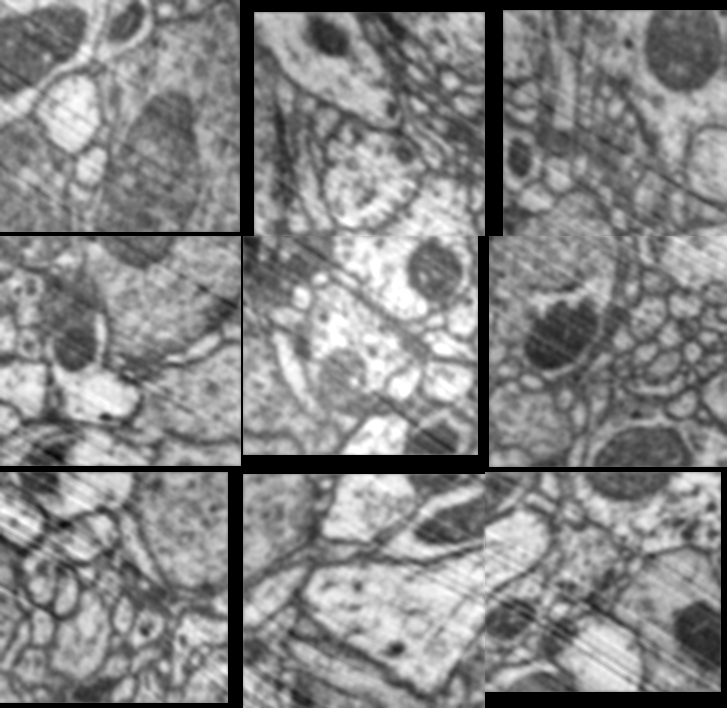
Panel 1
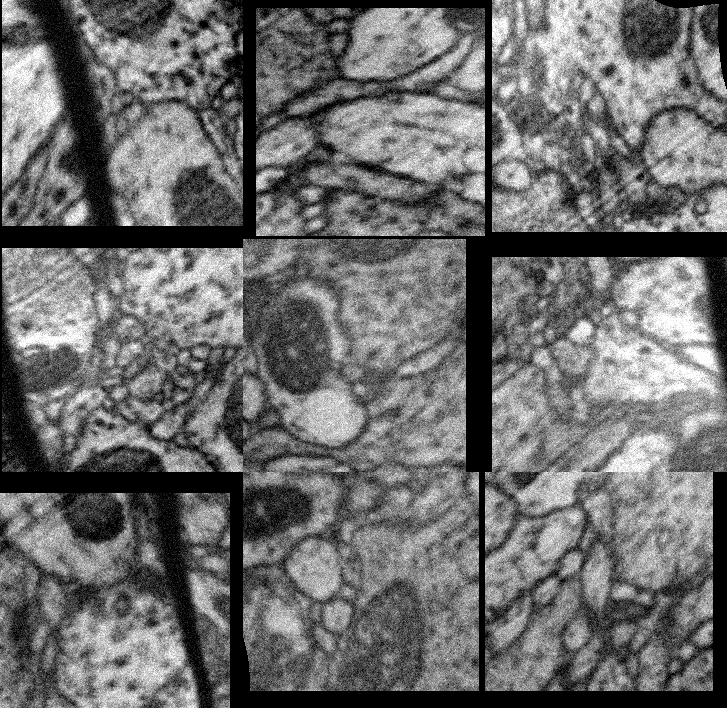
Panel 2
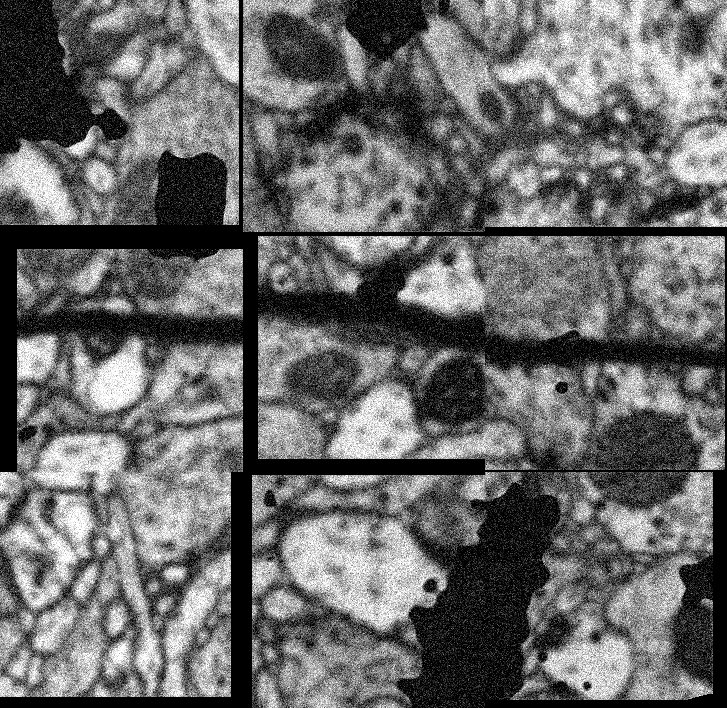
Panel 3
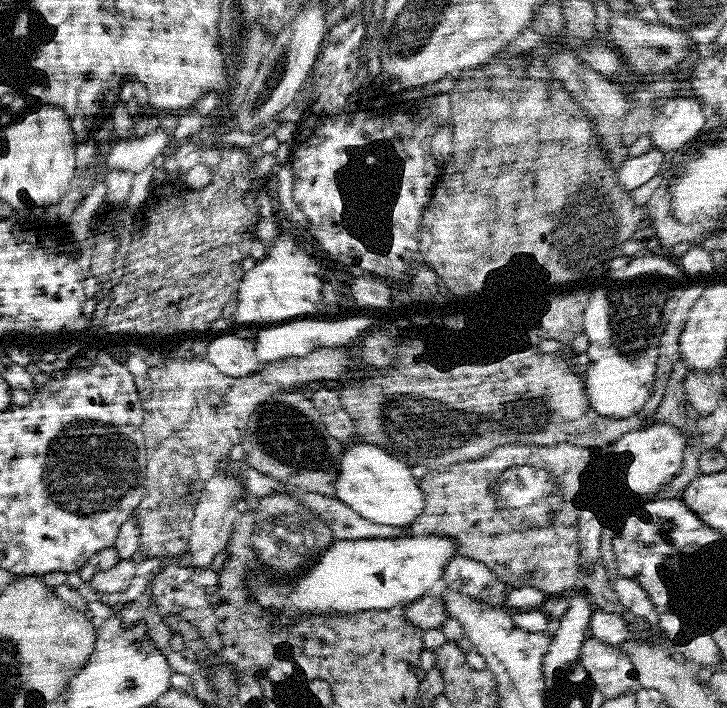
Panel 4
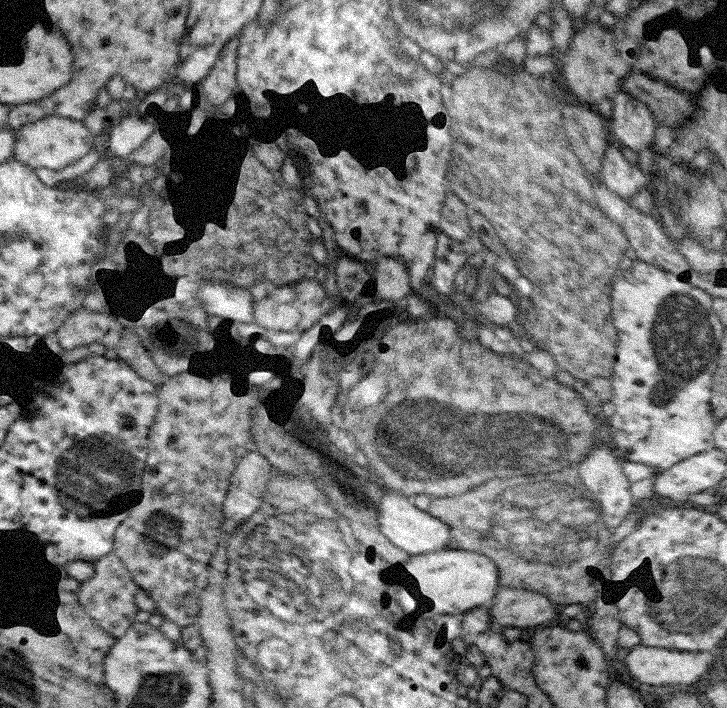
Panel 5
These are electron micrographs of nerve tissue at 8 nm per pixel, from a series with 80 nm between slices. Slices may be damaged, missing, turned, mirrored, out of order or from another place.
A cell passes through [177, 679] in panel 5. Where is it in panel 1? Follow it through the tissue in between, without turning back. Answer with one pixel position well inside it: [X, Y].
[602, 657]

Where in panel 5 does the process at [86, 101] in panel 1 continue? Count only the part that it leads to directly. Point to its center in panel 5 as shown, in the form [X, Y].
[633, 127]

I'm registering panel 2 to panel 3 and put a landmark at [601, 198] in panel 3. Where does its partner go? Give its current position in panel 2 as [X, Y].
[585, 190]

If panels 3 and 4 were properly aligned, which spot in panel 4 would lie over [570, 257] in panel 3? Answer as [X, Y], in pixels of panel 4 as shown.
[146, 267]

